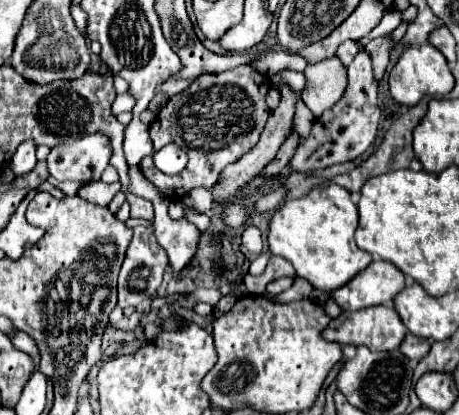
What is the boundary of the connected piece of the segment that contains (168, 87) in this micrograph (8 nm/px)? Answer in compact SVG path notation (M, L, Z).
M195 79L169 80L161 85L161 91L169 98L186 90Z

